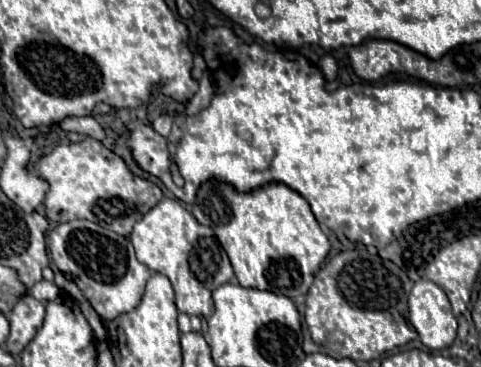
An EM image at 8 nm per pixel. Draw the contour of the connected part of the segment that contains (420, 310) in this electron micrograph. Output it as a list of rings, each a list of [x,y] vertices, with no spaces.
[[[431,280],[415,282],[409,294],[409,322],[429,350],[449,348],[457,336],[457,320],[447,294]]]

